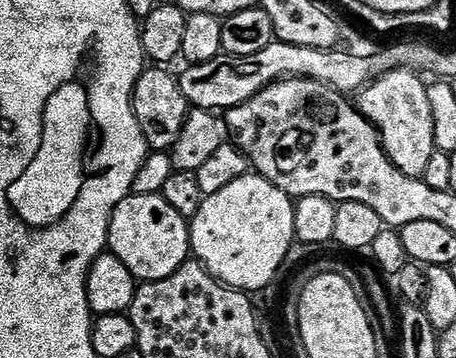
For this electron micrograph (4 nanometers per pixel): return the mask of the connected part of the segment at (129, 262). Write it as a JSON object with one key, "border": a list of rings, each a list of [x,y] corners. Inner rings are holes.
{"border":[[[131,193],[126,195],[124,201],[120,201],[120,205],[116,205],[116,209],[112,213],[106,241],[109,254],[120,257],[120,261],[124,261],[128,273],[132,273],[135,280],[142,283],[160,281],[164,277],[176,273],[176,269],[180,269],[180,265],[187,263],[192,255],[190,224],[176,209],[172,209],[161,193],[156,195],[135,195]]]}

